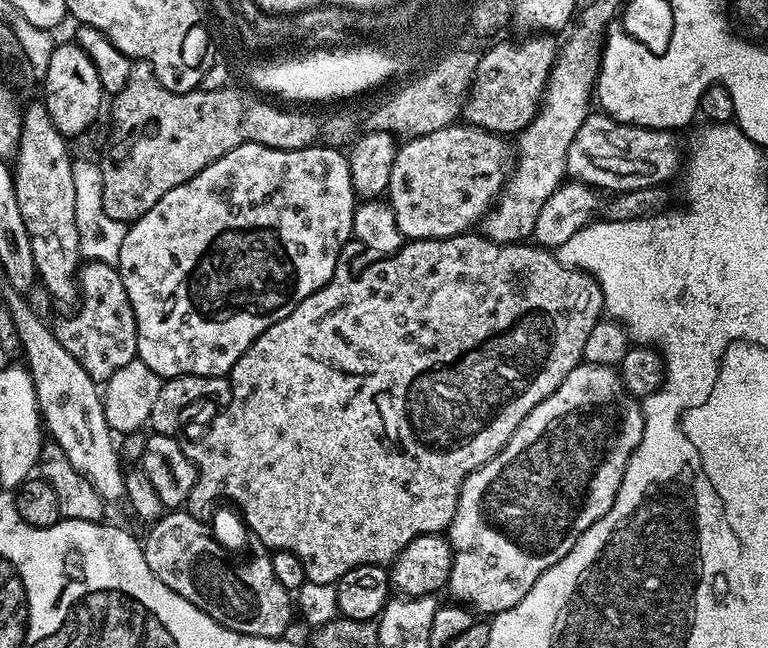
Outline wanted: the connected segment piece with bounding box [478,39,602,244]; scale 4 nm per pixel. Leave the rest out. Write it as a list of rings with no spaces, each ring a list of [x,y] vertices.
[[[576,40],[563,41],[562,47],[556,53],[556,61],[548,79],[548,89],[544,91],[544,99],[540,101],[538,111],[529,119],[533,120],[525,126],[524,133],[520,136],[520,145],[514,148],[514,167],[507,177],[503,191],[478,224],[479,231],[486,239],[493,240],[495,244],[518,244],[531,237],[542,206],[554,194],[556,188],[565,183],[566,150],[570,150],[574,134],[578,134],[582,122],[588,117],[590,111],[588,103],[593,103],[596,77],[601,71],[601,58],[586,55],[584,44],[576,44]]]

